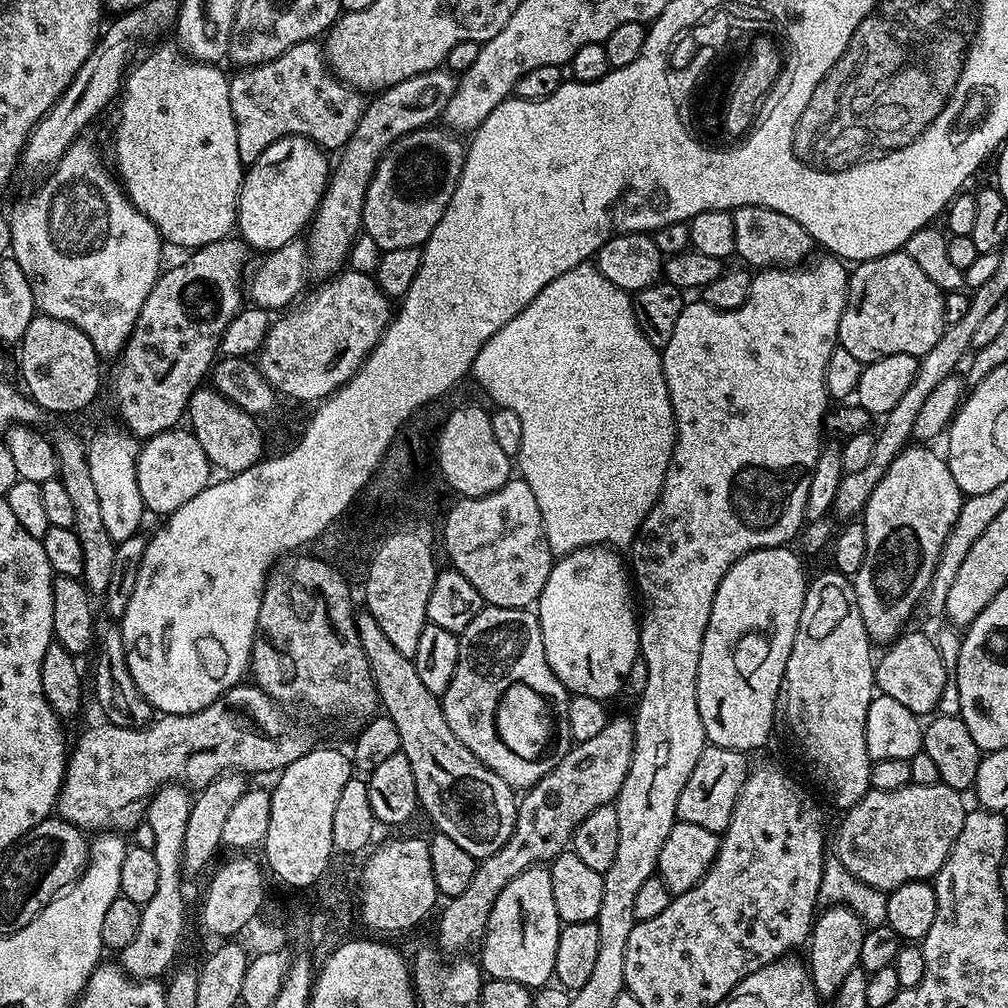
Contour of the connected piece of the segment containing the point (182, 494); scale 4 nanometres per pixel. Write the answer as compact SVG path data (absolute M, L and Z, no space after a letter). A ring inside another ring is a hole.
M177 426L157 436L147 437L141 443L138 454L138 490L142 490L142 502L149 513L167 518L178 506L190 502L190 498L202 494L213 479L212 463L206 458L206 450L187 427Z

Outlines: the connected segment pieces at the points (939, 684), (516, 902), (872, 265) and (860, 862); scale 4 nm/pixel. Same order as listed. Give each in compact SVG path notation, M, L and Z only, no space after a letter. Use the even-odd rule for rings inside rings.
M905 631L887 645L888 653L878 660L876 683L883 695L895 698L897 702L902 702L902 706L906 706L906 710L924 718L939 709L942 690L950 678L950 668L944 665L946 657L933 637L931 640L920 632L912 631Z
M537 866L522 870L522 874L515 876L506 890L498 894L490 910L488 925L479 945L478 963L491 979L506 979L539 990L553 979L561 927L548 868Z
M902 250L879 256L873 260L861 260L851 269L848 278L848 297L842 310L842 322L838 326L839 347L850 350L854 358L866 365L878 358L886 358L890 354L910 354L917 358L931 350L934 342L942 338L944 323L944 293L926 273L921 270Z
M911 783L902 786L902 790L869 790L854 807L843 813L836 832L835 859L847 872L854 874L854 878L885 894L906 882L931 881L938 870L942 870L962 831L966 811L964 799L961 793L941 783ZM852 820L856 820L854 850Z

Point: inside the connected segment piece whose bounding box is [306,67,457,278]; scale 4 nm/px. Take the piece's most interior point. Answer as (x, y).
(419, 102)

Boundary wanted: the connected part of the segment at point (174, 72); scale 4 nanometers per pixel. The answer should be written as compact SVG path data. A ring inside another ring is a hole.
M160 42L147 53L148 57L137 59L125 75L122 91L118 97L120 104L120 118L116 122L116 137L112 140L112 156L116 159L114 172L118 177L128 201L139 212L146 214L150 222L160 231L161 237L169 245L177 244L183 250L195 250L206 246L210 242L229 239L236 228L236 207L240 197L240 187L244 181L246 166L238 158L238 130L234 126L234 110L230 110L229 77L224 76L223 67L214 64L203 64L201 60L189 58L175 43Z

